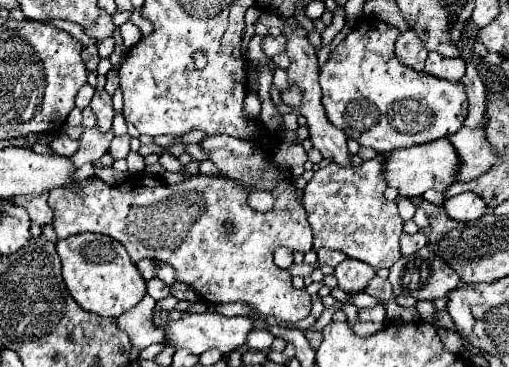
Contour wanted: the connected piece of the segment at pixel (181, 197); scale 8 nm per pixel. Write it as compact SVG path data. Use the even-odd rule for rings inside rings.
M283 171L283 185L278 185L271 191L271 194L275 198L273 209L269 213L257 213L253 211L249 205L247 205L247 187L243 187L239 181L235 179L229 179L229 177L207 177L200 173L193 175L189 181L185 183L179 183L179 185L166 185L164 183L157 182L157 179L152 180L152 176L141 174L136 178L136 175L129 176L125 181L118 185L107 185L103 183L101 179L97 177L91 177L83 183L83 197L75 197L75 193L63 193L63 189L55 189L55 193L49 193L49 205L55 213L53 217L53 229L57 233L59 239L65 239L65 237L71 237L71 235L77 235L77 233L85 233L85 231L93 231L93 233L103 233L103 235L109 235L113 239L117 239L121 245L125 245L131 261L141 261L141 259L155 259L155 261L163 261L163 263L169 263L177 269L177 281L183 281L187 283L191 289L195 289L205 301L209 303L231 303L231 301L245 301L249 305L253 305L261 315L271 315L271 317L277 317L279 321L283 323L297 323L301 319L305 319L311 311L311 295L305 291L305 289L295 289L291 287L291 275L285 271L285 269L279 269L275 263L273 263L273 251L277 247L289 247L293 251L311 251L313 249L313 231L311 231L311 225L307 223L307 213L301 205L301 199L295 199L295 191L297 187L287 179L287 173ZM227 221L233 221L233 233L225 233L223 225Z

